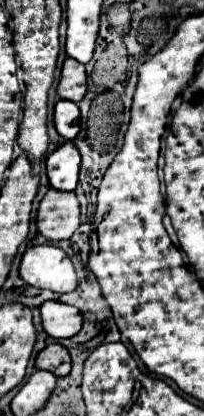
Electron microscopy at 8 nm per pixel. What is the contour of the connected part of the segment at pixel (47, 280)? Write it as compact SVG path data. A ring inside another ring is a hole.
M52 244L32 246L26 250L20 276L30 286L52 290L52 292L70 292L78 286L78 276L68 254Z

